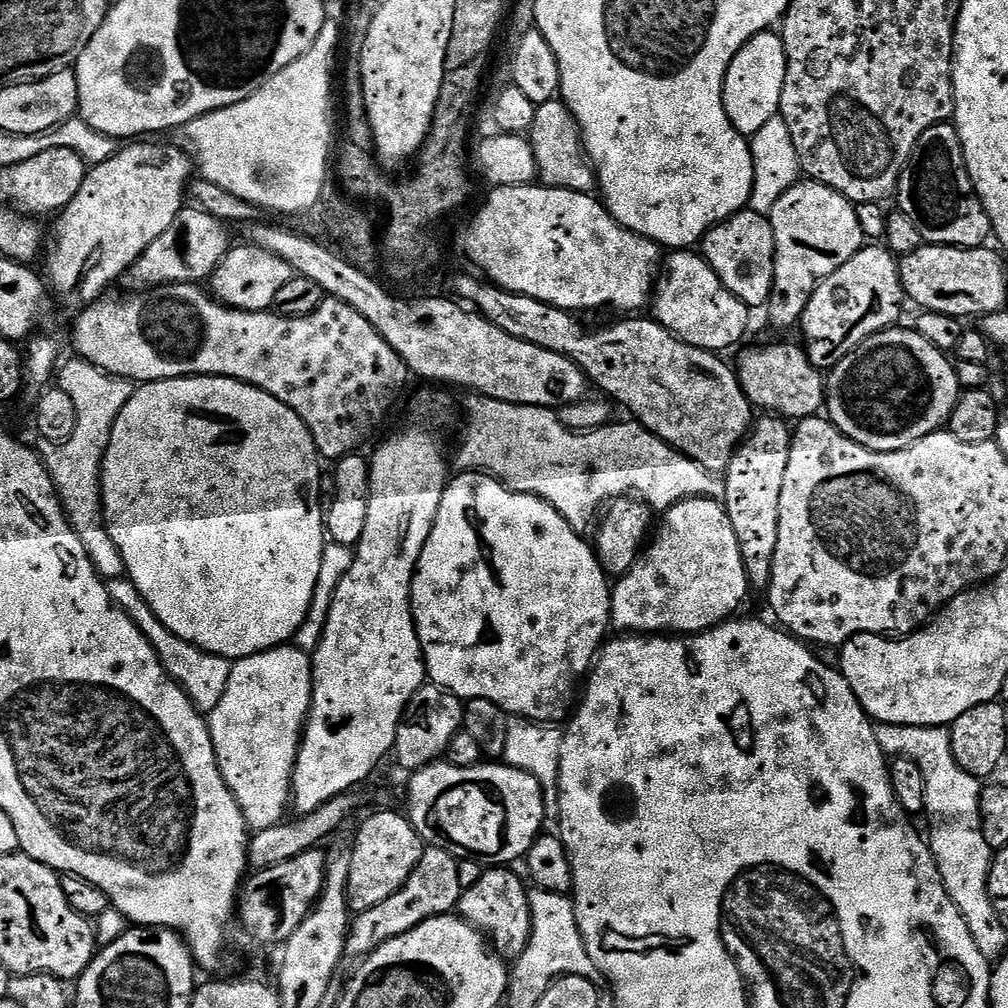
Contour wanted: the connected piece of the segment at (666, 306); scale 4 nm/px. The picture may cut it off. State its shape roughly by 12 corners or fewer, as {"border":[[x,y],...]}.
{"border":[[696,250],[663,257],[650,297],[665,331],[724,354],[748,305]]}

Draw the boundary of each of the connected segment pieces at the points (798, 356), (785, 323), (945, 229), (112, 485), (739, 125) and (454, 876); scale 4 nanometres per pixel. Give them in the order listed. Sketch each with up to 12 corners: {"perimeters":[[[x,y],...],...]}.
{"perimeters":[[[803,347],[740,356],[744,395],[799,422],[826,404],[826,380]],[[796,183],[770,219],[766,313],[795,329],[866,241],[856,205]],[[952,122],[918,138],[899,211],[921,241],[982,248],[992,223]],[[229,376],[114,422],[104,525],[158,622],[287,645],[326,551],[322,457]],[[775,31],[738,50],[724,109],[746,138],[780,110],[786,50]],[[425,847],[408,881],[348,929],[363,961],[459,905],[460,861]]]}

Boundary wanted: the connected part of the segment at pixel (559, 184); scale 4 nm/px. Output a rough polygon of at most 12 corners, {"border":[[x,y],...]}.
{"border":[[536,105],[526,139],[539,183],[595,193],[598,173],[572,111]]}

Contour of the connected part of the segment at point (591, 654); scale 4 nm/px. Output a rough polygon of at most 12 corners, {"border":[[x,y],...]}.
{"border":[[453,475],[412,575],[427,679],[567,721],[612,622],[593,545]]}

